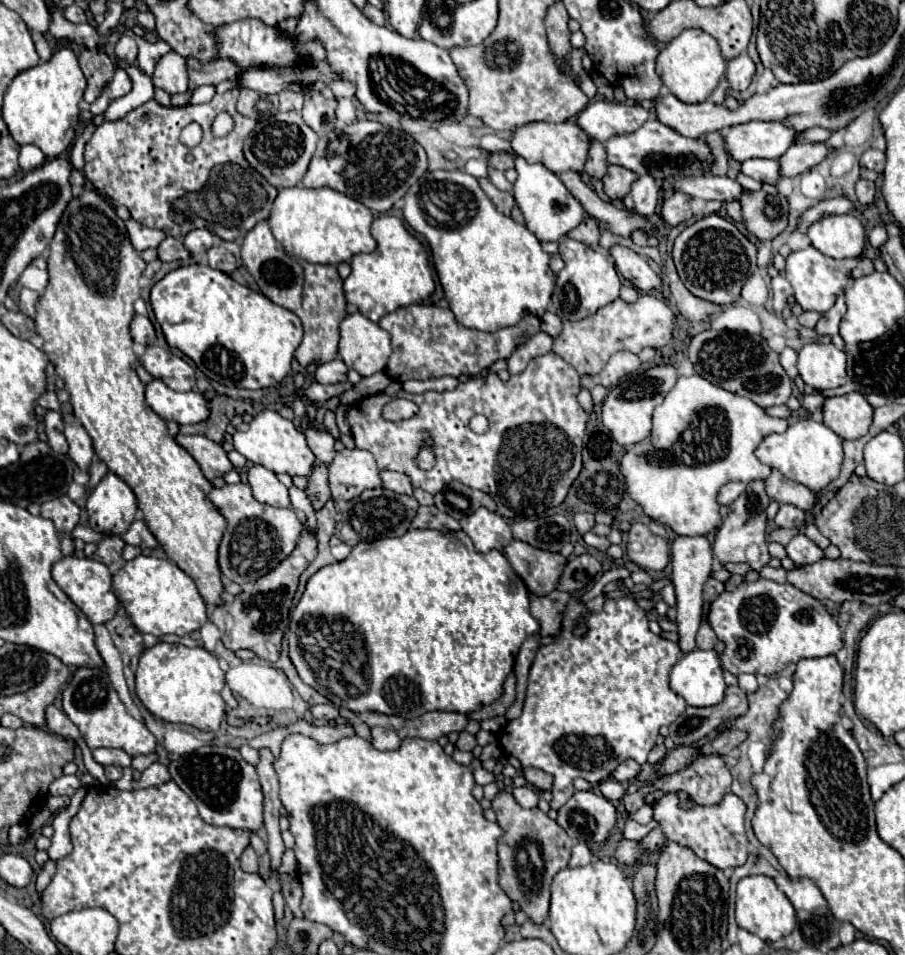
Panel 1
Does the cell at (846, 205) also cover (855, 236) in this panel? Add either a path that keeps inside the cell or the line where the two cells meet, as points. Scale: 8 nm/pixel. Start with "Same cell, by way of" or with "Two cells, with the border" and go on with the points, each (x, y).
Two cells, with the border (807, 234), (814, 222), (826, 216), (837, 216), (854, 212)

